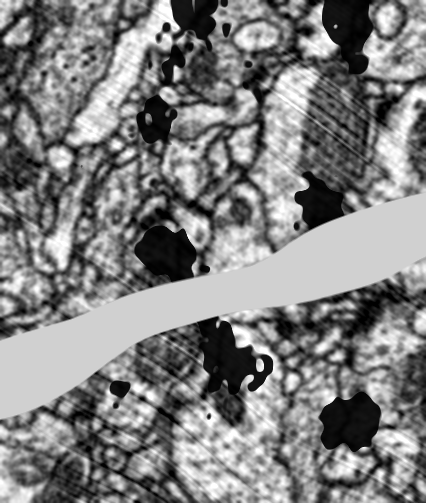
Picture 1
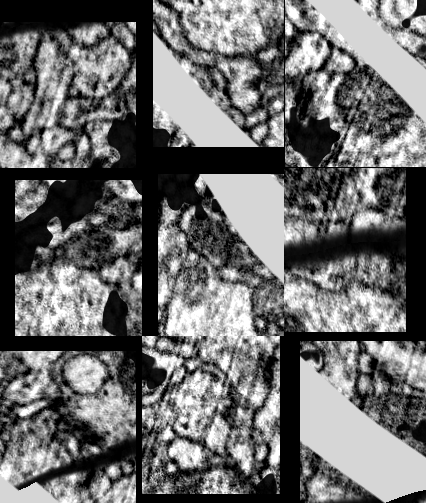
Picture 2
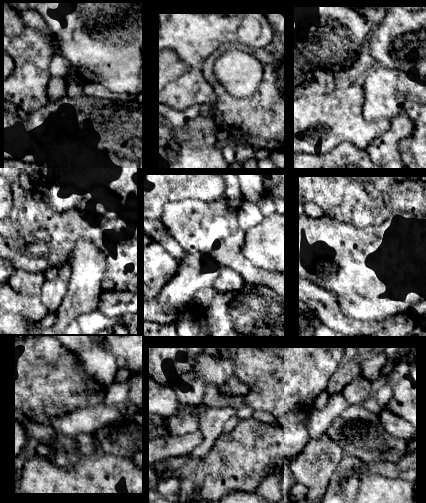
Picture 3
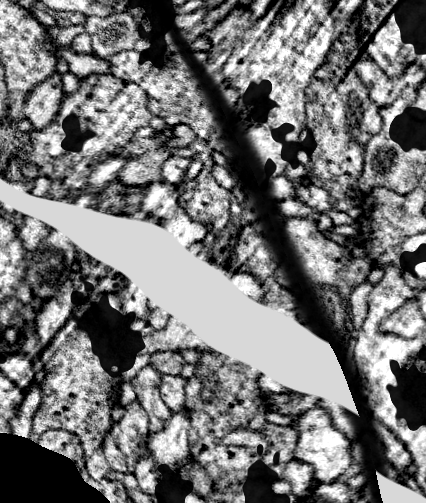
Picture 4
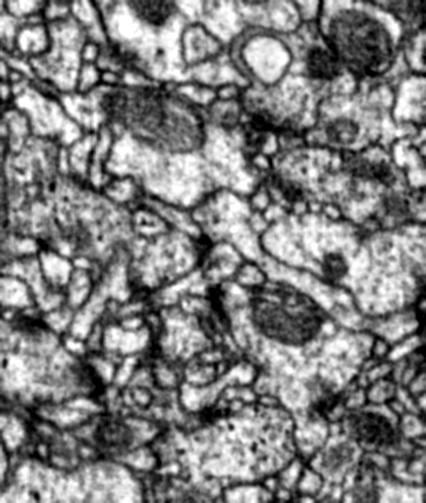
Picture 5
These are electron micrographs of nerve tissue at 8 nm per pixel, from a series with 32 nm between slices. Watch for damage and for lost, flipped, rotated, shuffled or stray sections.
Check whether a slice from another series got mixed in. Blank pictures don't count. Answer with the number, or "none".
none

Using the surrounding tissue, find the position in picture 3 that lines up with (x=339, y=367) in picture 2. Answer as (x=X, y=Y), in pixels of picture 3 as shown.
(x=30, y=71)

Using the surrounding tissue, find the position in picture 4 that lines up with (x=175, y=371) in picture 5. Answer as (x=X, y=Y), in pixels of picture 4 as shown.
(x=171, y=190)

